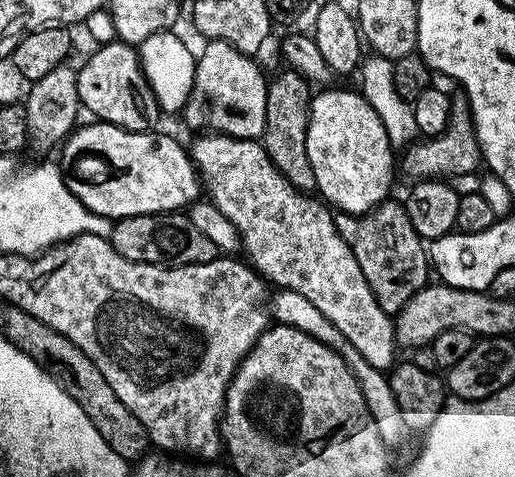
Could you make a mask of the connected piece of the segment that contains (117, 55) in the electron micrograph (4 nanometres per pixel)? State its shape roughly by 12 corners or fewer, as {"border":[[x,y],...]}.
{"border":[[97,45],[77,71],[81,107],[124,130],[162,111],[137,47]]}

